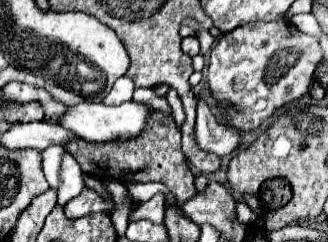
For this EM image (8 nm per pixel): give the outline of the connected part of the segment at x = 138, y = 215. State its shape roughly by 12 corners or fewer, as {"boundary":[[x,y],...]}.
{"boundary":[[165,196],[141,202],[130,219],[165,222]]}

